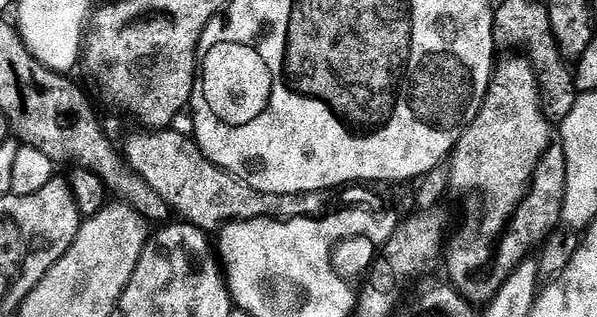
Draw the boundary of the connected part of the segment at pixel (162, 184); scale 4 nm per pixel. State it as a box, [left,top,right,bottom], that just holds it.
[126,129,329,233]

